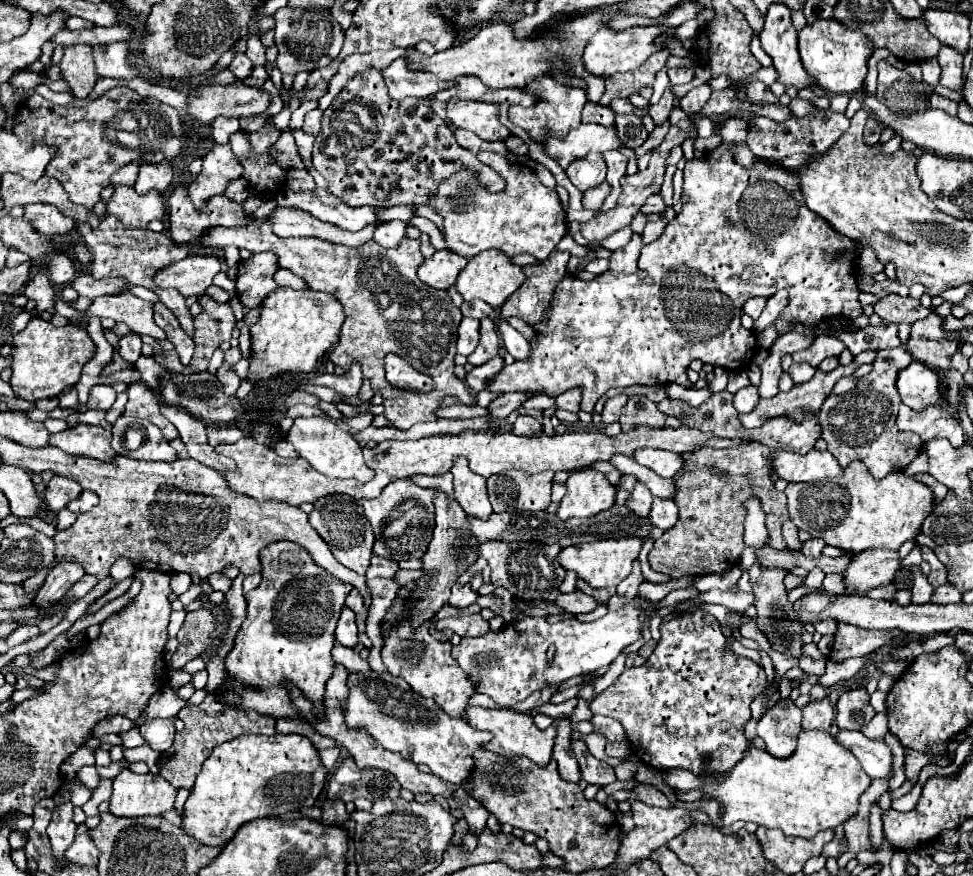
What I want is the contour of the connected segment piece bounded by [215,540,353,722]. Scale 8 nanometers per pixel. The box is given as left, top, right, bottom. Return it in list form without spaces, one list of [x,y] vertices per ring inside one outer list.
[[[287,540],[273,542],[265,550],[261,550],[261,564],[263,564],[263,570],[261,570],[263,580],[255,590],[245,594],[247,618],[235,636],[233,650],[225,658],[227,680],[215,692],[215,696],[223,704],[231,704],[235,708],[245,708],[245,710],[257,710],[259,714],[273,716],[277,720],[279,718],[299,718],[307,722],[307,718],[293,706],[291,694],[285,688],[287,684],[293,684],[305,694],[309,702],[313,702],[313,714],[321,718],[325,712],[325,704],[323,704],[325,682],[333,676],[333,670],[335,670],[335,660],[331,656],[331,650],[335,646],[333,632],[337,626],[337,616],[341,614],[345,606],[345,598],[353,590],[353,586],[325,572],[321,566],[313,562],[307,550]]]

